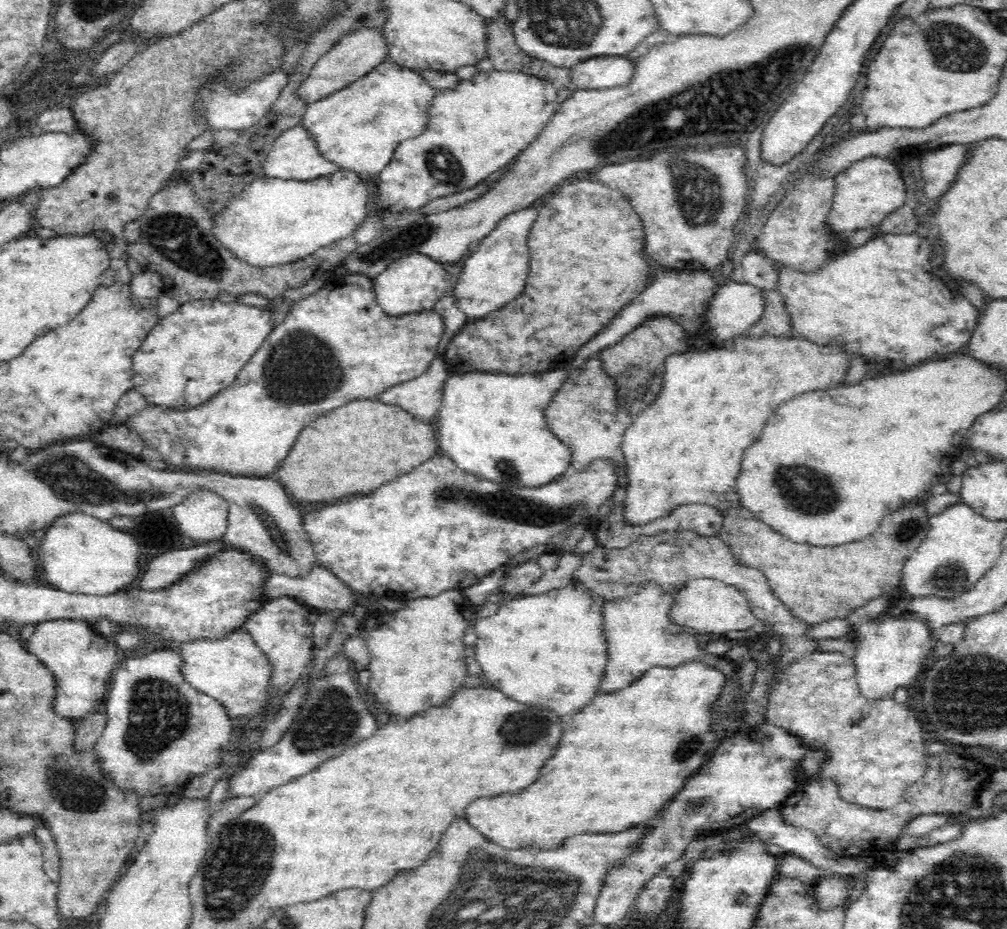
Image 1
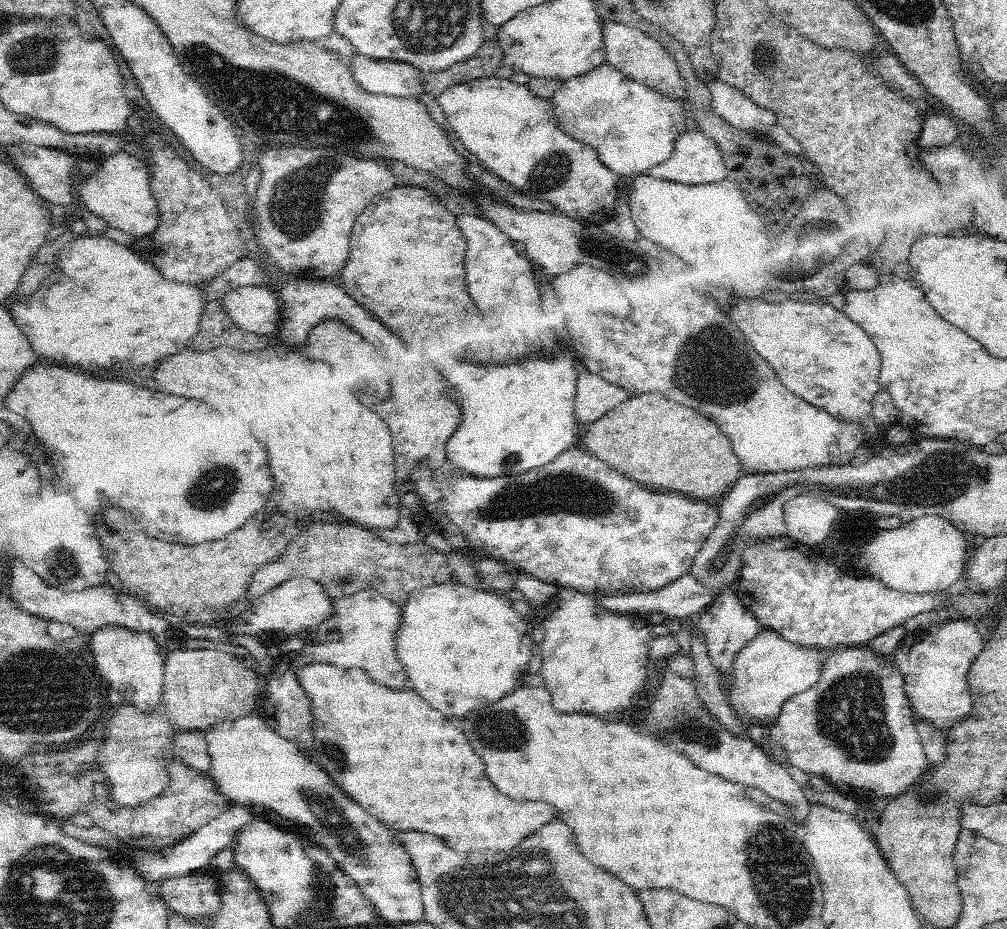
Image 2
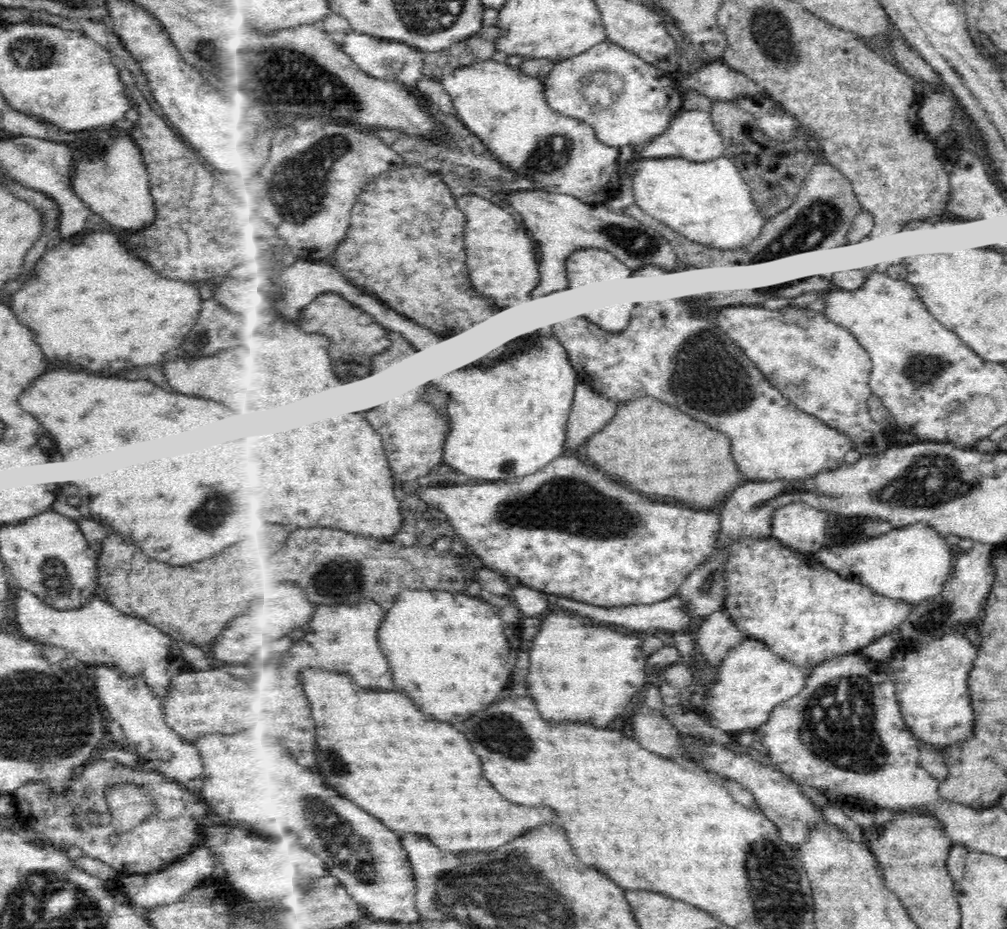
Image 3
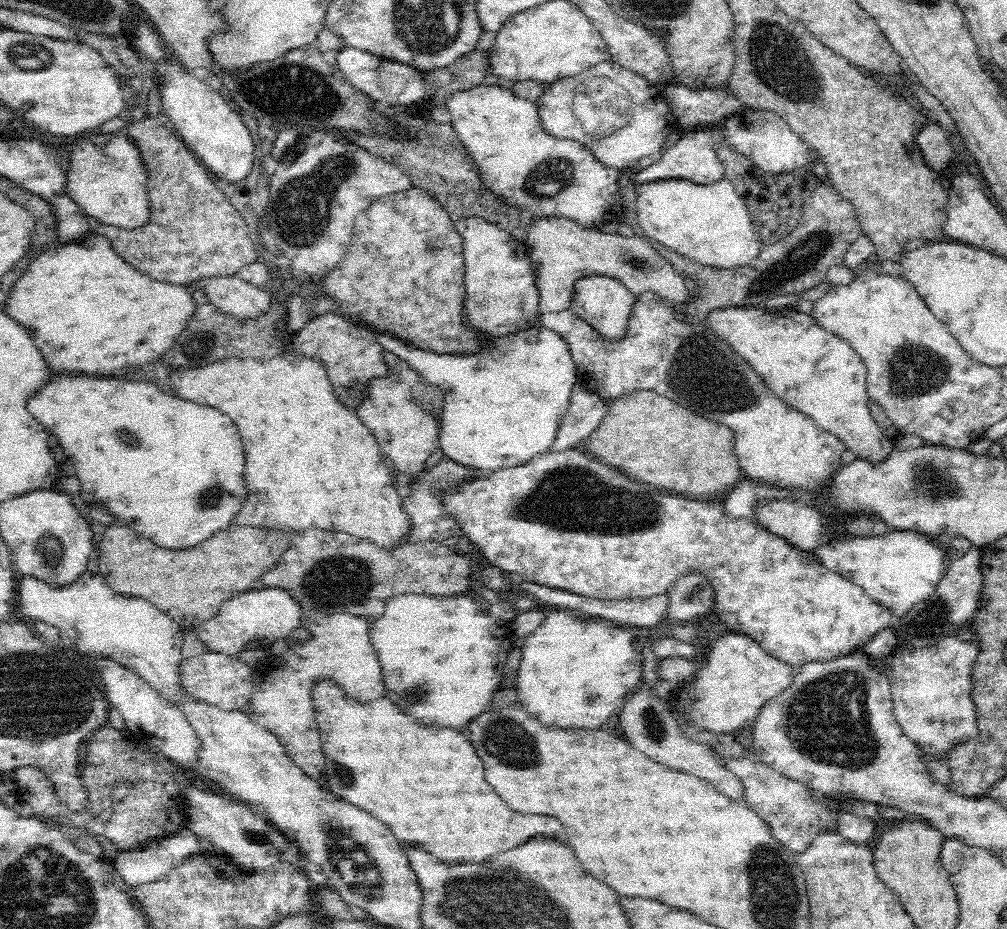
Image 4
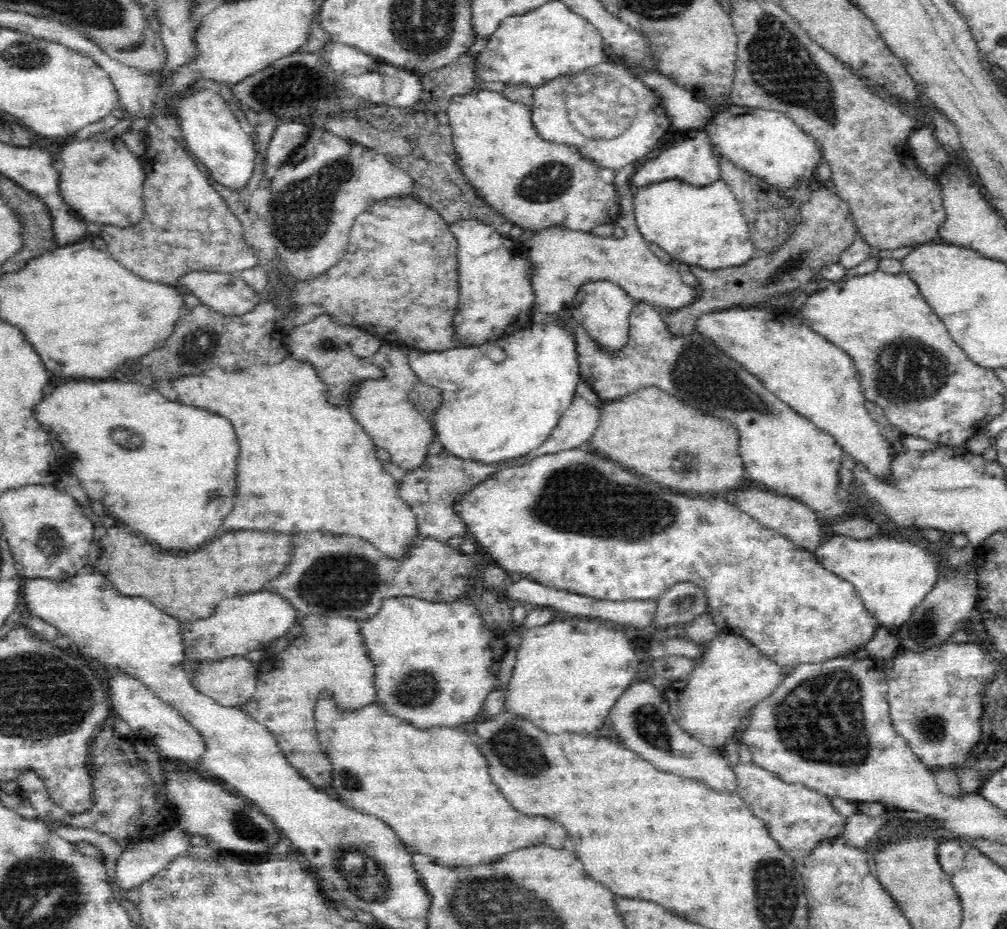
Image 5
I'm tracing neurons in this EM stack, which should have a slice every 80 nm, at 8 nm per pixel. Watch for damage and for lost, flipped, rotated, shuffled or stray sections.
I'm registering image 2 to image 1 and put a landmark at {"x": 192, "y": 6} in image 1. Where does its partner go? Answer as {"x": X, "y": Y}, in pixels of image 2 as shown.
{"x": 806, "y": 9}

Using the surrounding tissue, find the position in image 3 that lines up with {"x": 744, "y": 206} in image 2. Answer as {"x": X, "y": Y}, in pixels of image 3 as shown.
{"x": 748, "y": 182}

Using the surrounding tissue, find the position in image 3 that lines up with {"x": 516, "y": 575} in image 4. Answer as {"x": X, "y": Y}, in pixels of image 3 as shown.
{"x": 519, "y": 581}

